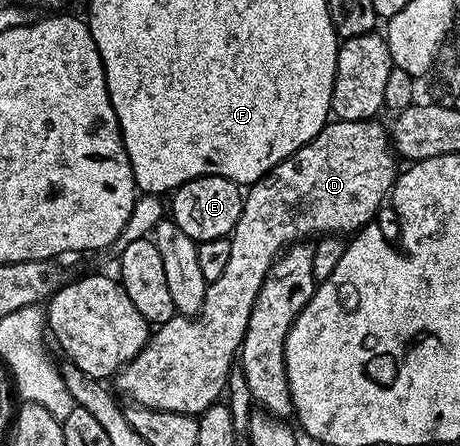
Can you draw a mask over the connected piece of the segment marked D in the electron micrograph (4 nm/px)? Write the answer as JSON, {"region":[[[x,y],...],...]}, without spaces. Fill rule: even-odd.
{"region":[[[337,119],[326,123],[324,129],[310,143],[272,167],[258,183],[252,184],[244,192],[241,216],[233,234],[228,236],[231,241],[231,261],[227,261],[227,270],[223,272],[223,277],[205,288],[206,300],[229,299],[229,307],[210,306],[200,318],[178,313],[171,321],[160,324],[150,334],[145,348],[117,372],[116,390],[122,396],[125,394],[129,401],[139,407],[167,409],[196,416],[200,416],[202,411],[206,411],[222,398],[229,381],[229,370],[238,358],[247,321],[251,317],[251,305],[255,305],[255,297],[263,285],[265,274],[273,267],[277,256],[284,248],[292,247],[298,241],[308,240],[308,235],[317,237],[322,233],[346,233],[345,231],[356,233],[362,227],[370,226],[374,222],[373,214],[392,192],[399,174],[399,159],[391,146],[391,135],[386,124],[384,127],[377,122],[381,121]]]}

